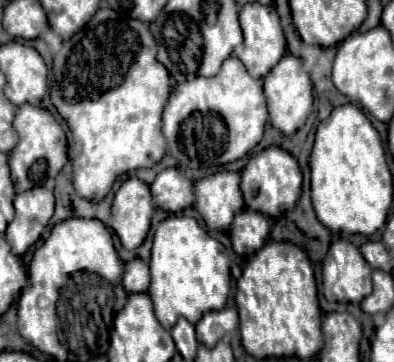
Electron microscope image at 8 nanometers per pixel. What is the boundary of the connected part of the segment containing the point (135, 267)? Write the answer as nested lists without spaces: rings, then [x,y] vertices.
[[[142,259],[124,263],[124,287],[128,293],[146,293],[150,285],[150,271]]]

